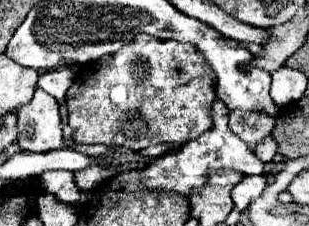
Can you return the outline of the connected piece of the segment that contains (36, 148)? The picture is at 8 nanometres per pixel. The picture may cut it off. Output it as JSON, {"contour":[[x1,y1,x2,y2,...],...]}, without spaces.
{"contour":[[36,88,34,98,18,110,18,146,24,152,44,152,62,146,60,112,54,96]]}

